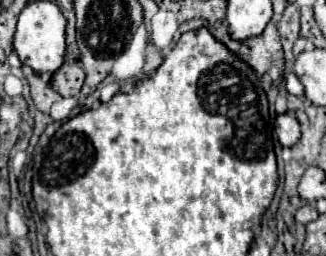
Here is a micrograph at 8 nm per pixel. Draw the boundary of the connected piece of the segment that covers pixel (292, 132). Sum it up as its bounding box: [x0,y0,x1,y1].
[274,113,300,147]

